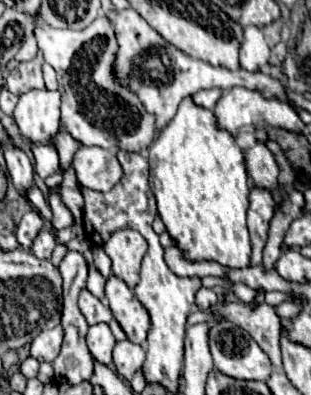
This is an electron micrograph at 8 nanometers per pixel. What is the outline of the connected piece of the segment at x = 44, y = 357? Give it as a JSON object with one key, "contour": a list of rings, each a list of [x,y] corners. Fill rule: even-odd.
{"contour":[[[54,327],[48,331],[42,331],[40,335],[34,337],[34,341],[30,343],[30,355],[39,362],[52,363],[54,357],[60,353],[62,347],[62,327]]]}

